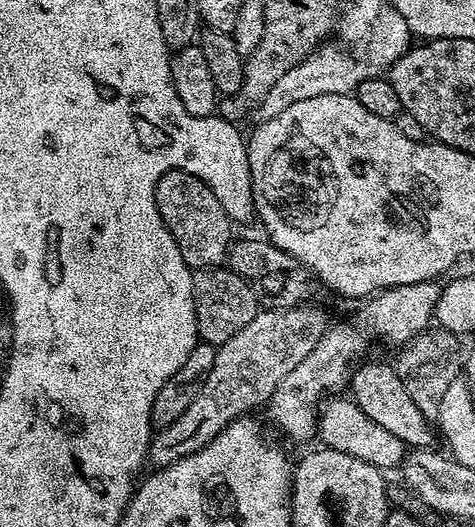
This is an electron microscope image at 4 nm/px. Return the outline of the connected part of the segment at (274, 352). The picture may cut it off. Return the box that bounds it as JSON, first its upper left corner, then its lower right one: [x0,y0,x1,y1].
[148,305,328,468]

